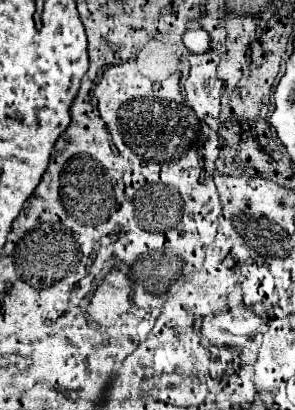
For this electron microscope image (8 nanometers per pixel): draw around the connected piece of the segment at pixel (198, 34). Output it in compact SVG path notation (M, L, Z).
M199 28L195 32L187 30L187 34L183 36L183 44L191 54L207 54L211 50L209 34L203 28Z

